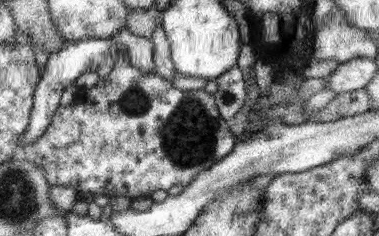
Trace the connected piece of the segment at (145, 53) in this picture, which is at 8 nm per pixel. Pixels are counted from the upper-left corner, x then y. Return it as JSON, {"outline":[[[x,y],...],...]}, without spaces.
{"outline":[[[121,28],[119,32],[110,37],[113,42],[119,42],[130,54],[130,63],[138,66],[143,71],[155,72],[155,44],[150,39],[132,34],[127,28]]]}

